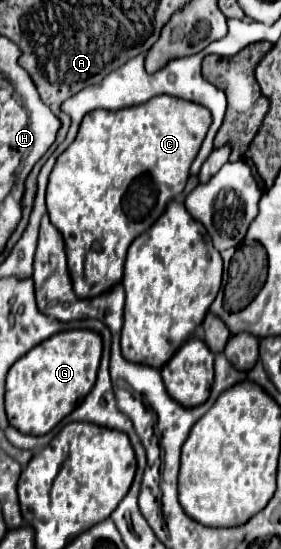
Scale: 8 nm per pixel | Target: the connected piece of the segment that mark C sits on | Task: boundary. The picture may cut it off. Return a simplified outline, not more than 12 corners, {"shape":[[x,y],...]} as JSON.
{"shape":[[209,110],[85,114],[47,212],[79,298],[123,278],[177,198]]}

